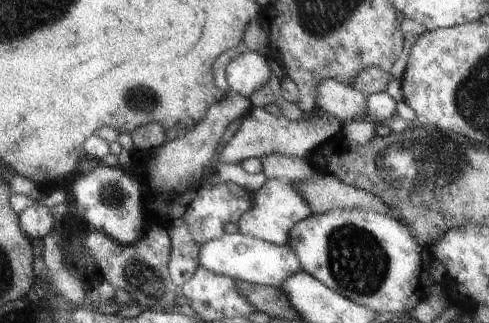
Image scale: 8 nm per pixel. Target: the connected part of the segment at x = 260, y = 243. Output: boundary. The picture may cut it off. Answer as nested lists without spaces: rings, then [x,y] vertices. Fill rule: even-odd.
[[[223,234],[221,238],[215,238],[203,246],[201,252],[201,266],[213,270],[215,274],[231,276],[237,282],[253,282],[261,286],[275,286],[281,288],[283,284],[289,282],[291,276],[305,272],[301,258],[291,244],[273,244],[263,238],[249,238],[245,234]]]

